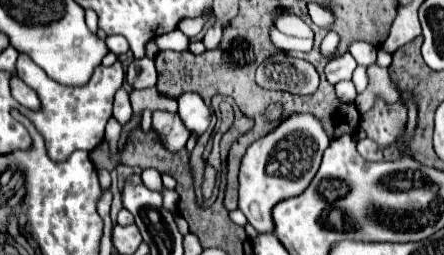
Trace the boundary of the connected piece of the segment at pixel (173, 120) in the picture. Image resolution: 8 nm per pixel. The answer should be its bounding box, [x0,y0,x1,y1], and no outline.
[152,111,189,151]

